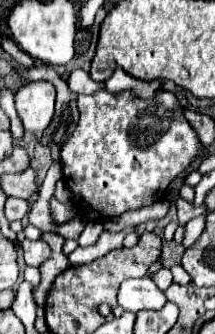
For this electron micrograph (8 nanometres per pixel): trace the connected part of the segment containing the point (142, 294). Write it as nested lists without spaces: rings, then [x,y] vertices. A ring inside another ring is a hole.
[[[137,278],[127,280],[119,286],[117,302],[127,312],[141,312],[141,310],[159,310],[165,306],[165,294],[155,286],[151,278]]]

